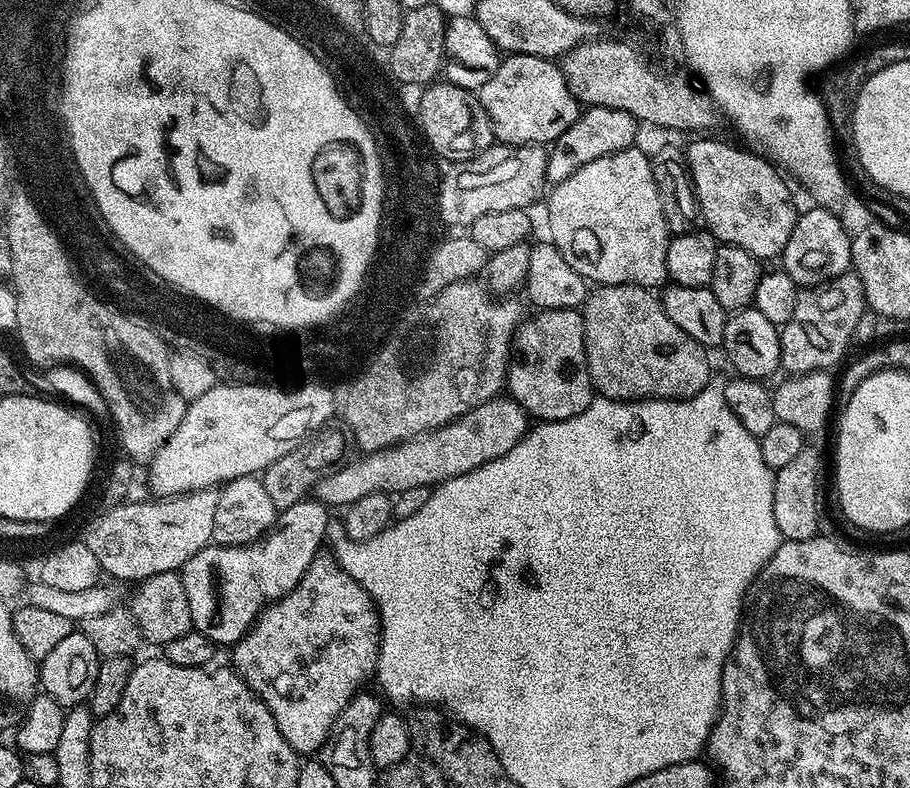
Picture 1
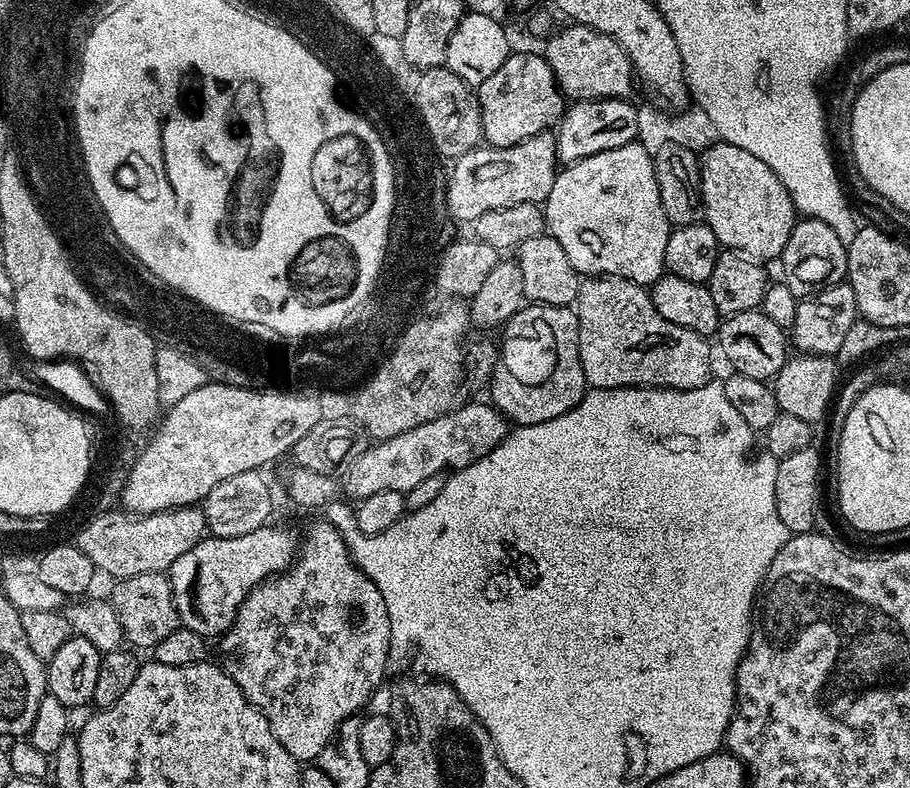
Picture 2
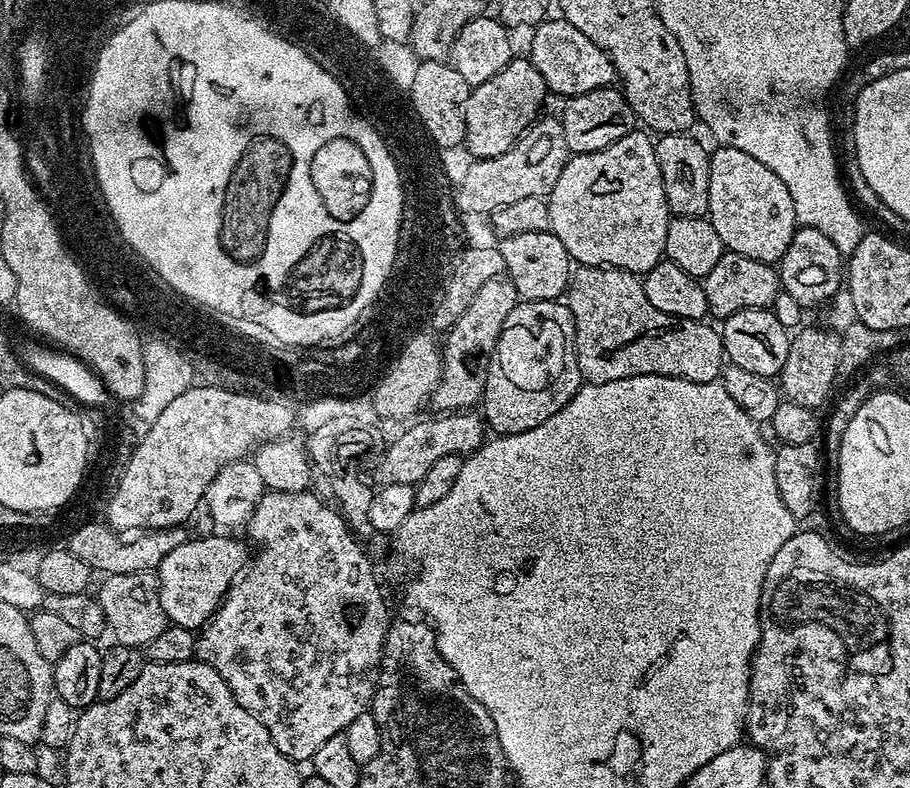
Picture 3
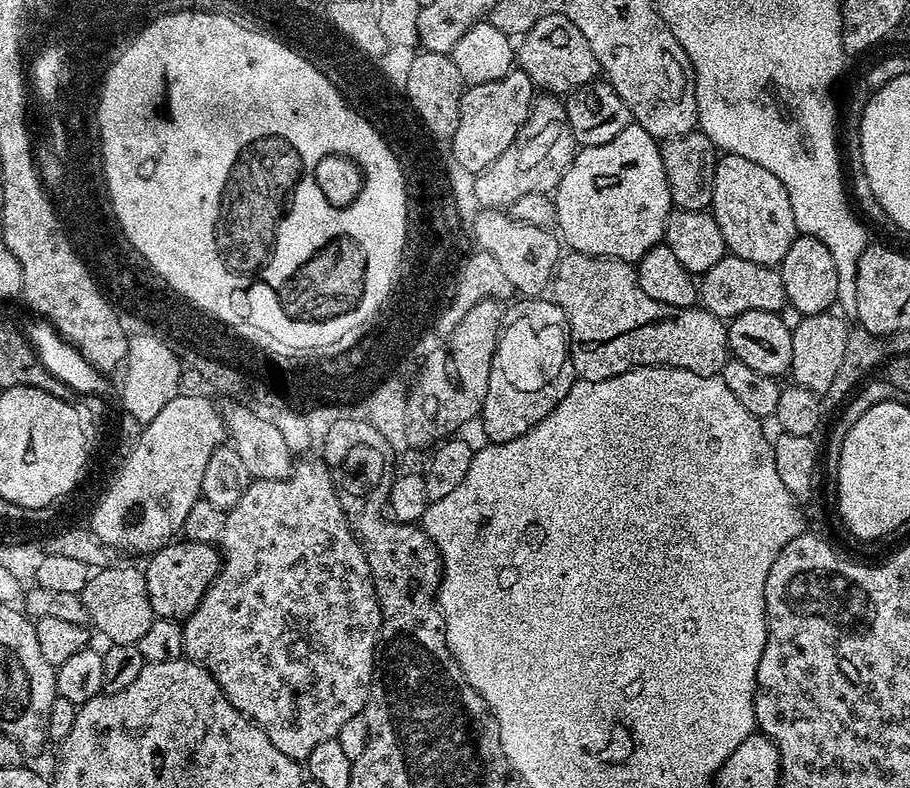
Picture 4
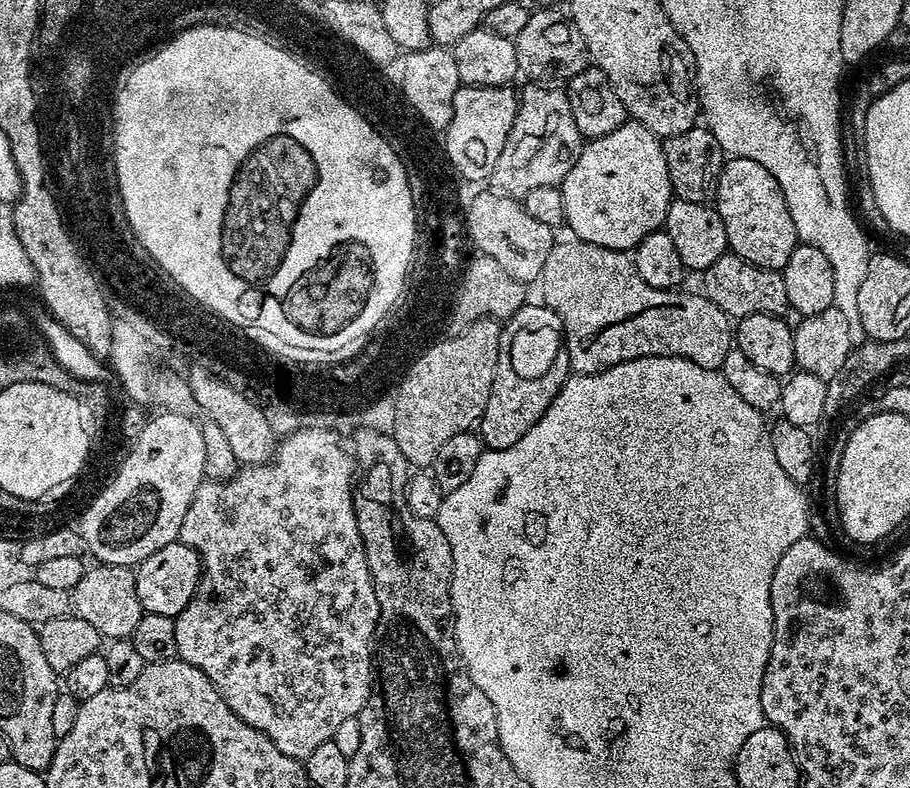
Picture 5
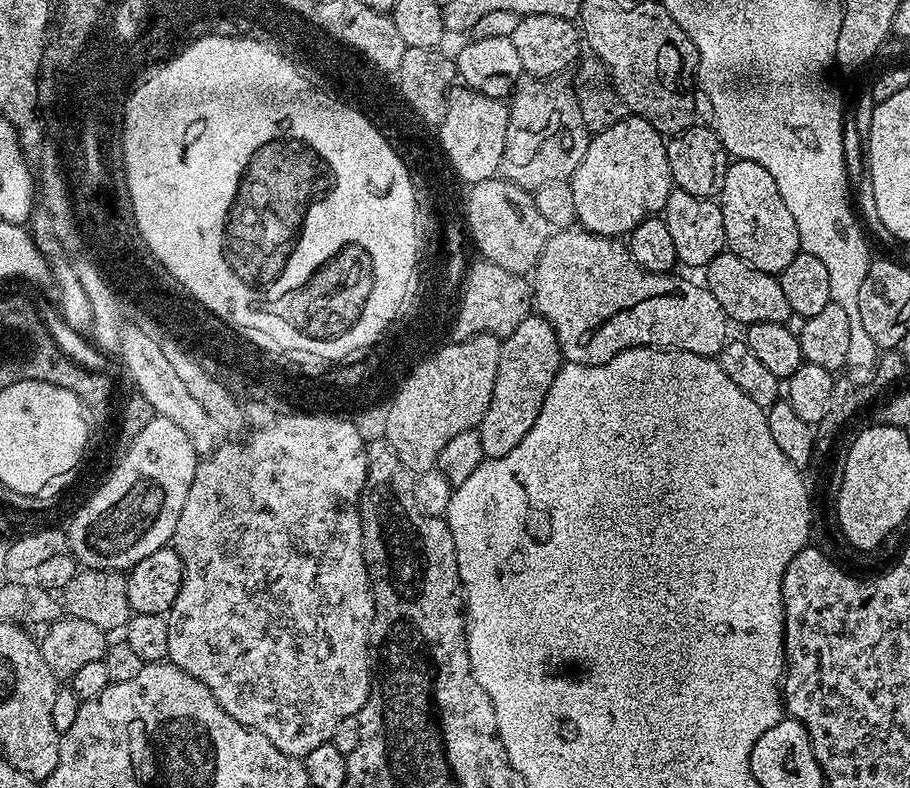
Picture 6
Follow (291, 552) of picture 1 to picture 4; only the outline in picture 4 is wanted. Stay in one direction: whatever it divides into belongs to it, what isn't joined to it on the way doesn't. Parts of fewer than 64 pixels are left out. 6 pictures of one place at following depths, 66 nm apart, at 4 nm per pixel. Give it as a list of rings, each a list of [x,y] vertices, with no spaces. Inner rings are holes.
[[[187,538],[180,539],[156,549],[147,557],[148,565],[143,565],[142,568],[150,606],[161,620],[187,620],[191,612],[204,601],[208,587],[215,582],[220,572],[222,557],[213,545]]]

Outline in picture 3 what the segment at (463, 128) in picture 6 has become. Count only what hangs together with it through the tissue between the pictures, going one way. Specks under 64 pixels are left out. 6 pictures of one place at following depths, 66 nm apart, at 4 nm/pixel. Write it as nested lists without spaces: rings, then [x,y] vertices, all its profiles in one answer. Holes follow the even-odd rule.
[[[513,58],[507,66],[498,70],[498,74],[494,74],[494,78],[486,78],[486,82],[475,85],[469,91],[463,142],[463,147],[468,148],[469,157],[485,160],[506,154],[506,150],[515,146],[516,139],[541,115],[540,107],[544,104],[544,96],[549,95],[548,87],[531,59],[523,59]]]

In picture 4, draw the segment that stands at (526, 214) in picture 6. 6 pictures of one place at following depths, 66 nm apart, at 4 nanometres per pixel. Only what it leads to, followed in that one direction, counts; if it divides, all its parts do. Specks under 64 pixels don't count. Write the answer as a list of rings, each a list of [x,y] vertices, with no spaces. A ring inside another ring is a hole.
[[[481,207],[472,228],[476,231],[476,240],[485,252],[492,252],[506,278],[510,278],[510,286],[521,297],[536,298],[540,292],[552,283],[552,274],[556,271],[556,263],[562,255],[562,244],[555,231],[542,226],[531,225],[530,222],[518,221],[507,211]]]

